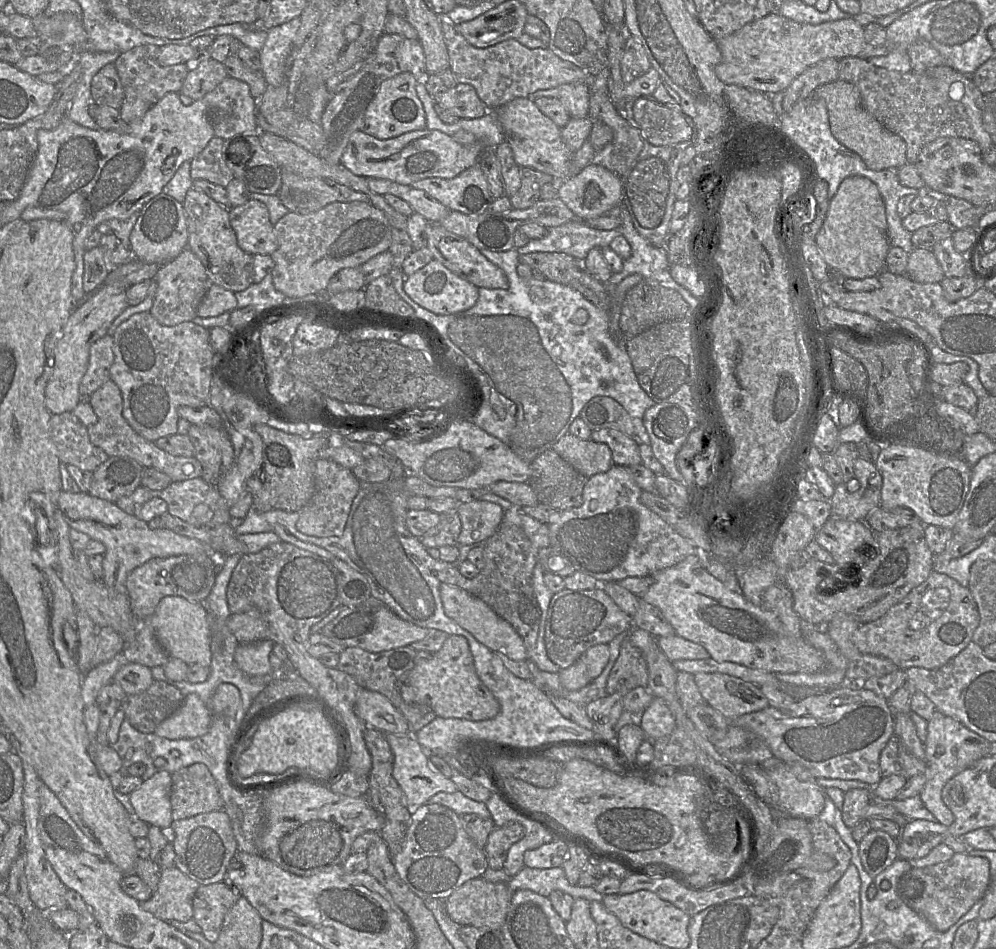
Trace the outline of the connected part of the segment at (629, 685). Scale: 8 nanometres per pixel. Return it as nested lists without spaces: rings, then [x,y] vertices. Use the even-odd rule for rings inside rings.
[[[628,637],[623,640],[620,654],[609,673],[606,683],[608,695],[620,692],[624,696],[632,689],[648,684],[647,663],[642,651]]]

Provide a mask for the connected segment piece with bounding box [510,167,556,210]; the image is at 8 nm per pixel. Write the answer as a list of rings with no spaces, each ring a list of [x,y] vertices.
[[[520,167],[521,186],[510,197],[512,209],[527,209],[540,200],[540,192],[545,184],[556,181],[551,175],[529,167]]]

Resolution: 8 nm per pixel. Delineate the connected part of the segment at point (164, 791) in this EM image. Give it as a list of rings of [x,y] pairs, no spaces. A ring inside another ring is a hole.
[[[164,770],[143,781],[129,794],[136,816],[148,825],[158,826],[161,829],[170,827],[173,822],[171,787],[171,774]]]

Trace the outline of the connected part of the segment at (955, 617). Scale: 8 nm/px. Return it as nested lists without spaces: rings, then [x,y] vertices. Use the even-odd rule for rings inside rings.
[[[932,571],[929,577],[879,619],[861,624],[852,634],[852,642],[864,654],[884,657],[898,668],[936,669],[958,655],[971,641],[980,622],[977,604],[968,587],[944,573]]]

